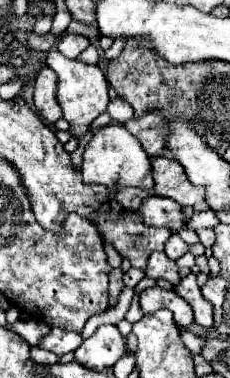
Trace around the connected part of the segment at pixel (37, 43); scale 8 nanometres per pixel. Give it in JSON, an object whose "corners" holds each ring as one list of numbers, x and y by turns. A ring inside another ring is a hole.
{"corners":[[29,32,29,46,33,48,33,50,39,50,39,52,47,52,47,50,51,50,51,46,55,46,59,40,61,40,61,36,63,34,53,34,53,32,49,32,49,34,35,34,35,32]]}

